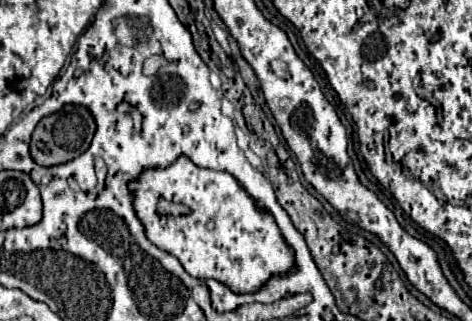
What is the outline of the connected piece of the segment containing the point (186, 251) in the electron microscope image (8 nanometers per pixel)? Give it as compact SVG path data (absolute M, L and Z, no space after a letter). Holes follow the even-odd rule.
M181 155L177 157L177 161L173 161L173 165L165 169L143 169L137 179L129 181L129 191L133 195L133 207L145 229L147 239L159 249L175 255L185 267L185 271L193 277L215 279L227 285L233 293L255 293L257 289L265 287L271 277L287 275L295 269L293 249L281 237L281 229L277 227L275 217L269 211L259 209L257 201L253 201L253 197L249 197L249 193L241 189L239 181L231 173L197 167L193 165L193 161L189 161L189 157ZM159 197L183 203L191 207L191 213L183 217L159 217L155 209Z

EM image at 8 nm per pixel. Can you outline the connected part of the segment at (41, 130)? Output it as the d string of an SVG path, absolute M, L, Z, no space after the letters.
M65 105L61 111L47 115L39 121L31 137L31 157L37 165L53 167L67 163L85 153L95 135L95 119L83 105Z

